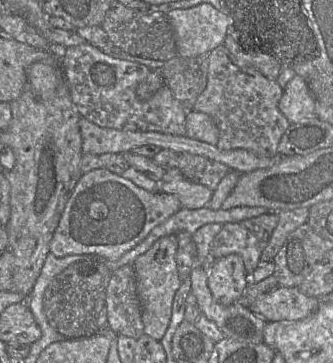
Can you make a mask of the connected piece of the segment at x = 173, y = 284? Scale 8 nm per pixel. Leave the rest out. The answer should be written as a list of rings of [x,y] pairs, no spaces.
[[[164,236],[159,238],[149,250],[133,263],[144,333],[157,341],[163,338],[168,328],[173,298],[181,284],[175,261],[177,249],[175,236]]]

